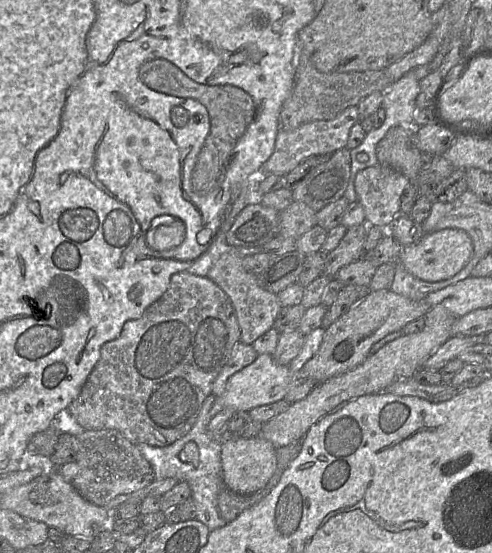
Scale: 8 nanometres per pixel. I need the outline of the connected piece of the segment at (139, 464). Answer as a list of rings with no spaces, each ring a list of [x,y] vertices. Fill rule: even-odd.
[[[85,430],[74,437],[74,450],[78,473],[71,483],[86,501],[98,507],[106,507],[117,496],[136,492],[155,480],[137,445],[116,430]]]

